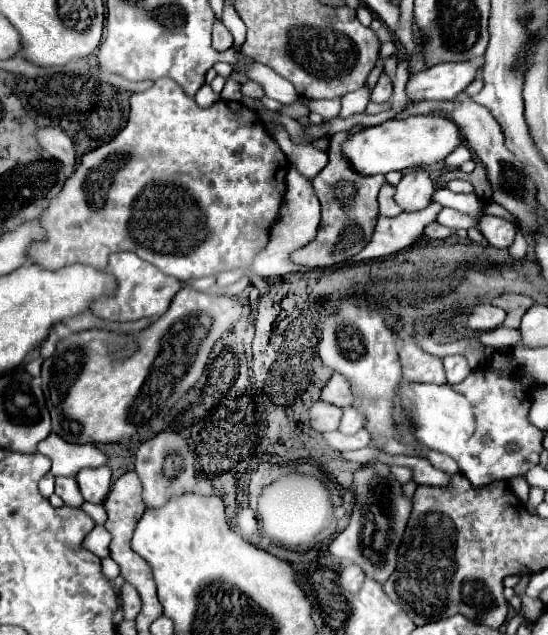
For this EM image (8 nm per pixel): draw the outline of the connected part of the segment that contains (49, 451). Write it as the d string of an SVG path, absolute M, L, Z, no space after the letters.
M55 432L39 442L37 452L51 458L53 476L75 476L83 468L99 468L107 464L107 456L93 444L71 444Z

